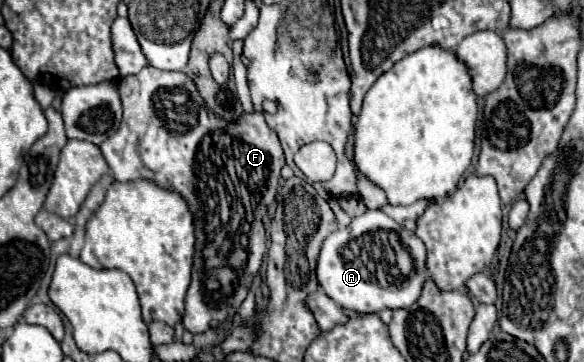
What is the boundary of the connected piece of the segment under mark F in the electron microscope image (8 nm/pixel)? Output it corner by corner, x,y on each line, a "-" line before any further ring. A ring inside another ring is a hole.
146,66
138,74
118,78
116,88
122,100
124,118
118,132
100,144
114,180
132,182
144,178
164,190
178,192
186,200
194,220
196,252
182,324
190,332
206,332
206,326
230,332
232,318
242,306
266,252
266,230
262,218
276,198
280,170
284,166
280,140
276,132
268,128
260,112
244,112
234,122
226,122
210,112
194,82
184,72
166,74
166,70

